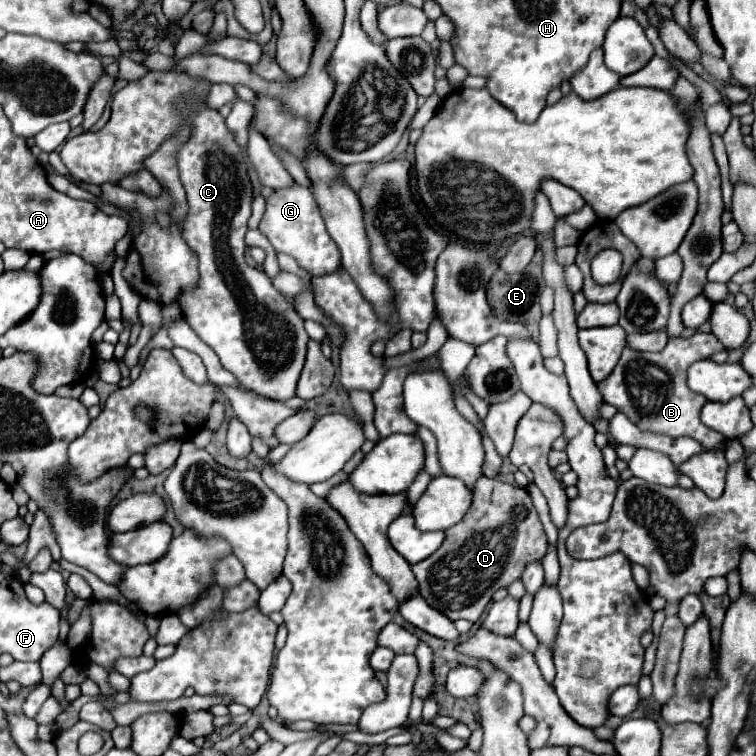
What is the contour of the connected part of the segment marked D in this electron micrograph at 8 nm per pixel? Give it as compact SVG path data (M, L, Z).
M480 477L474 489L474 501L460 523L450 527L438 553L412 567L418 577L424 601L448 619L478 621L486 603L500 587L520 579L528 561L540 561L546 553L546 535L524 487L508 485L498 479Z

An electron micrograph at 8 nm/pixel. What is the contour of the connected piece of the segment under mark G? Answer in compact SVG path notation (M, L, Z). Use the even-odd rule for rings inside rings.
M294 185L288 189L276 189L274 195L266 199L266 211L260 221L260 231L268 237L276 251L294 257L298 265L312 277L332 273L332 269L338 269L340 265L340 251L328 235L318 205L308 187Z

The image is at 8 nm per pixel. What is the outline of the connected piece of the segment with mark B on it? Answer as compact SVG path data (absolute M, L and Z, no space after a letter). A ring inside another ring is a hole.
M696 331L692 337L670 339L668 345L658 353L636 351L624 347L620 363L614 371L598 383L606 403L614 405L620 413L630 417L640 429L666 433L670 437L692 437L706 447L718 445L724 437L710 437L712 429L700 421L700 411L706 405L706 397L694 393L686 385L686 371L694 361L710 359L714 353L722 351L722 343L712 333Z

